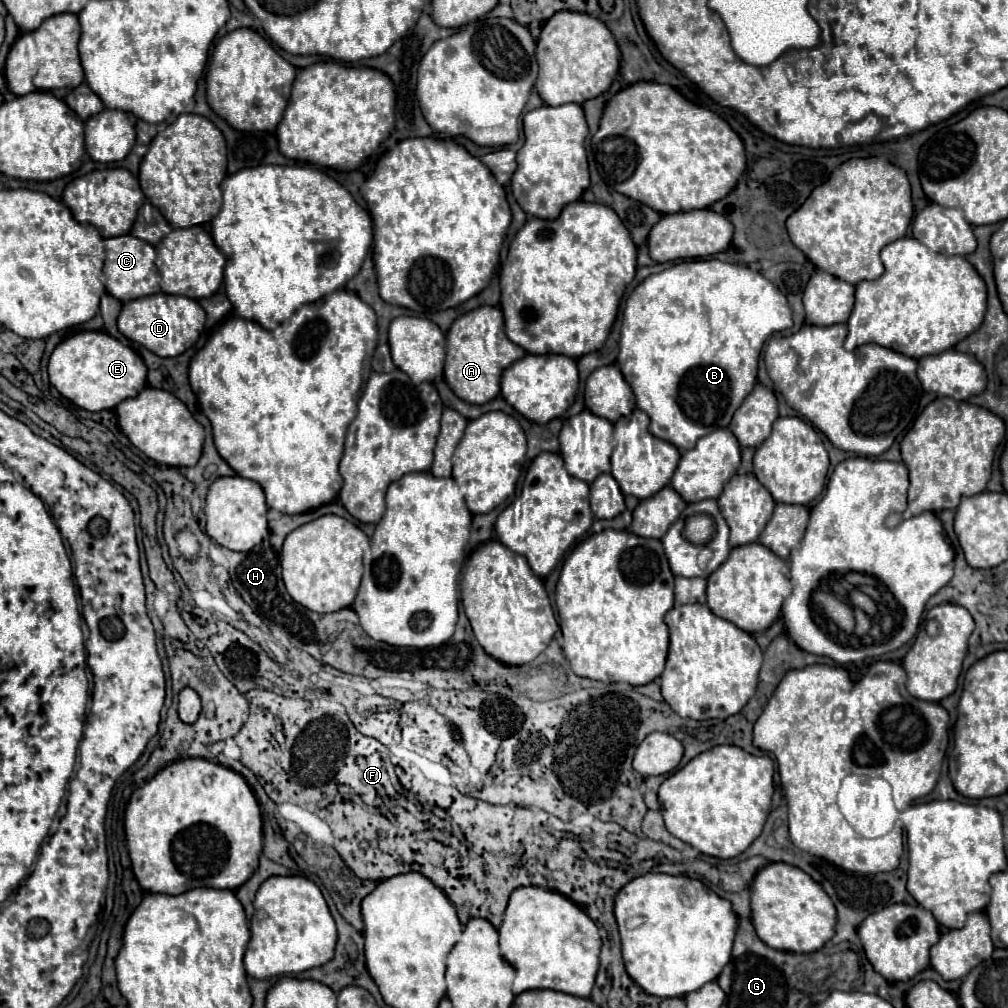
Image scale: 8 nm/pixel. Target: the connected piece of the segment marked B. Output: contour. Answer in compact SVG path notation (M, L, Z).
M690 260L690 262L680 262L674 264L658 274L648 276L644 282L640 282L634 292L628 296L626 300L626 308L624 308L624 320L622 320L622 330L620 330L620 352L616 358L616 366L620 368L624 380L632 386L634 394L636 394L636 406L640 410L644 410L650 416L650 432L670 444L674 444L678 450L690 450L694 448L696 440L704 434L710 434L718 428L726 428L732 420L732 414L736 412L736 408L742 404L742 400L752 392L754 384L756 384L756 372L758 372L758 358L760 358L760 350L766 342L766 338L780 328L790 328L792 326L792 310L788 306L786 296L770 282L766 280L760 272L750 270L748 266L740 266L740 264L728 264L728 262L720 262L720 260Z

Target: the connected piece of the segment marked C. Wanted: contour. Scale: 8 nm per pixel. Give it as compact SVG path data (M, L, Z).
M132 234L114 236L104 240L104 284L108 294L118 298L120 302L130 302L142 296L160 292L160 274L154 270L156 252L152 244L134 238Z

